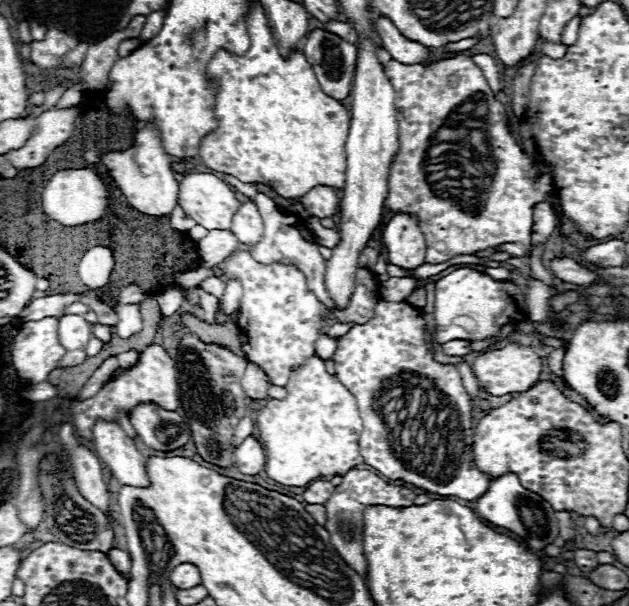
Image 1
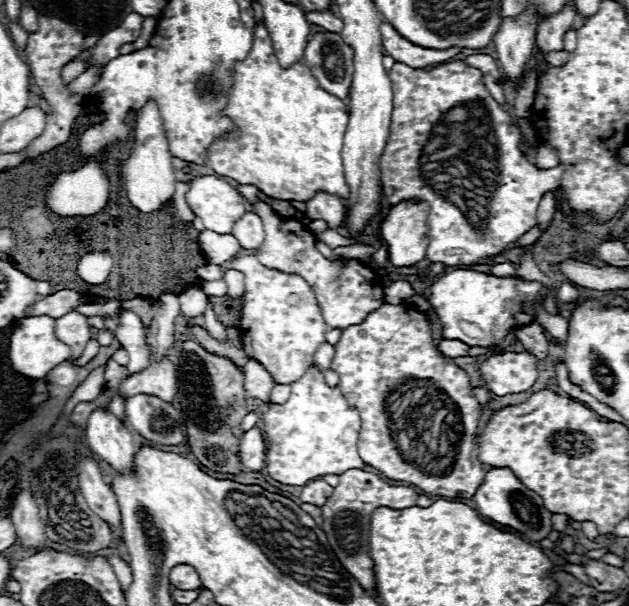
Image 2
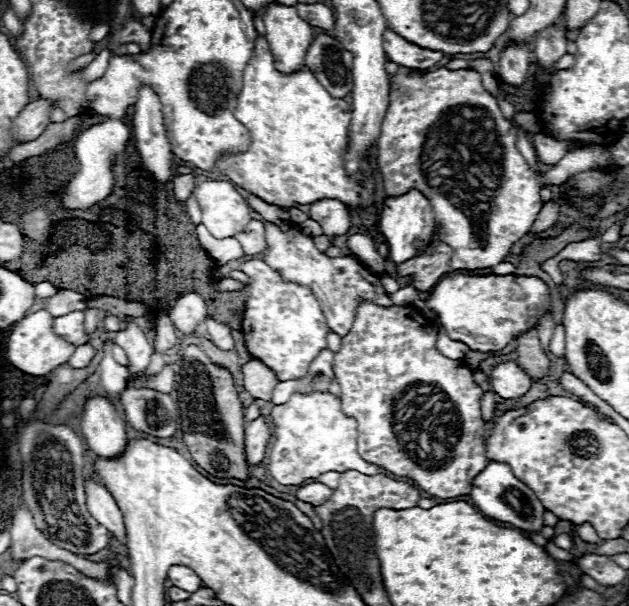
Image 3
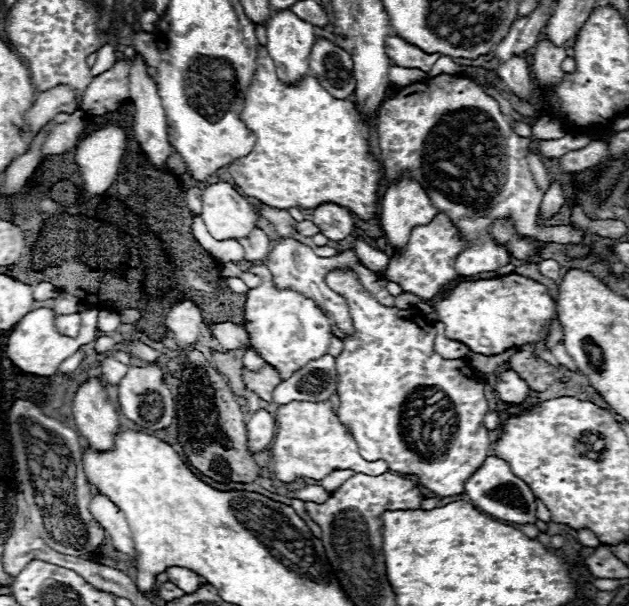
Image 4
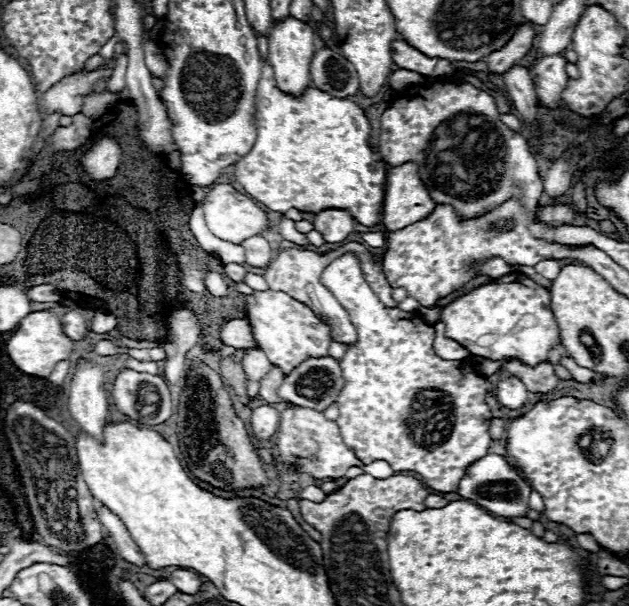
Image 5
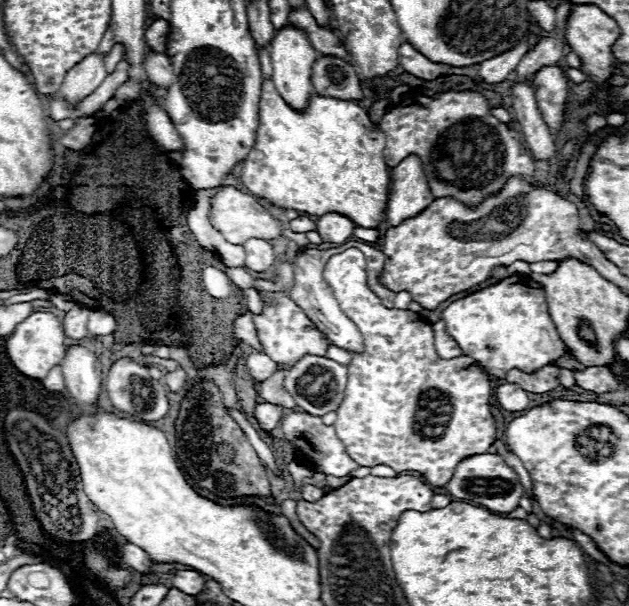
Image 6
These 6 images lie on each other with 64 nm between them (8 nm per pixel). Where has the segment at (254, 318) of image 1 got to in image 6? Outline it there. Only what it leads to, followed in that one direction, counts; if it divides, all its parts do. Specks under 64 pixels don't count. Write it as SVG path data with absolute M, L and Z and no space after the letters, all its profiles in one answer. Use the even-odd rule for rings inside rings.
M268 292L266 294L264 308L260 314L252 314L252 322L256 326L256 334L260 344L264 346L264 352L278 364L284 364L286 368L292 368L298 360L302 360L306 354L314 356L326 356L328 338L312 324L312 320L306 316L306 312L284 292Z

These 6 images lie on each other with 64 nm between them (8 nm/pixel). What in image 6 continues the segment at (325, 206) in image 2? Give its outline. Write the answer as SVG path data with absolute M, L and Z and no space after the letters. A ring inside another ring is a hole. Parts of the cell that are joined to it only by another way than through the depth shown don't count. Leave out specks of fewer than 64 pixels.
M336 212L324 214L316 220L316 232L322 236L324 242L342 244L352 236L352 230L354 230L354 222Z

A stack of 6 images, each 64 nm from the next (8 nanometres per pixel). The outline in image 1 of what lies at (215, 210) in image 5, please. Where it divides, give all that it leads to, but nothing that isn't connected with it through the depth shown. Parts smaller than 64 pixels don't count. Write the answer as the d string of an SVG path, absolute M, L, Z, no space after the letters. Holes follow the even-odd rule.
M186 174L180 180L178 204L206 230L228 230L240 206L238 196L214 174Z

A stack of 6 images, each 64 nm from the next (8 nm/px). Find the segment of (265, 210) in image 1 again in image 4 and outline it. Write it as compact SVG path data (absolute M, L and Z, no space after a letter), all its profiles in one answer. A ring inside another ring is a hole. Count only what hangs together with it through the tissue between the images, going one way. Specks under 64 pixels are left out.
M278 236L274 242L272 242L272 250L268 254L268 260L264 262L268 264L272 276L274 276L274 282L278 288L292 288L296 292L302 292L304 296L310 296L312 300L316 300L316 304L320 306L320 310L328 316L330 324L332 324L332 334L338 336L338 338L346 338L348 334L354 332L354 326L352 326L352 318L350 318L350 308L348 308L348 302L344 296L340 296L338 292L334 292L326 282L324 282L324 276L330 272L330 270L336 270L336 268L350 268L354 270L358 276L360 276L360 284L370 290L370 294L384 306L394 306L394 296L388 294L386 290L386 280L382 274L376 274L376 272L370 272L364 264L360 264L358 256L354 254L354 250L346 250L342 254L336 254L332 258L322 258L322 256L316 256L314 250L294 238L284 238L284 236Z

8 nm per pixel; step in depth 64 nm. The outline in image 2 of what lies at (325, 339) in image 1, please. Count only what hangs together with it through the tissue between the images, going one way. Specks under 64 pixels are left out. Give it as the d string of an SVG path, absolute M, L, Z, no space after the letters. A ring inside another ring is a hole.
M324 342L324 344L320 344L320 348L316 350L314 364L320 366L320 370L326 370L326 368L330 368L332 358L334 358L334 346L328 344L328 342Z

